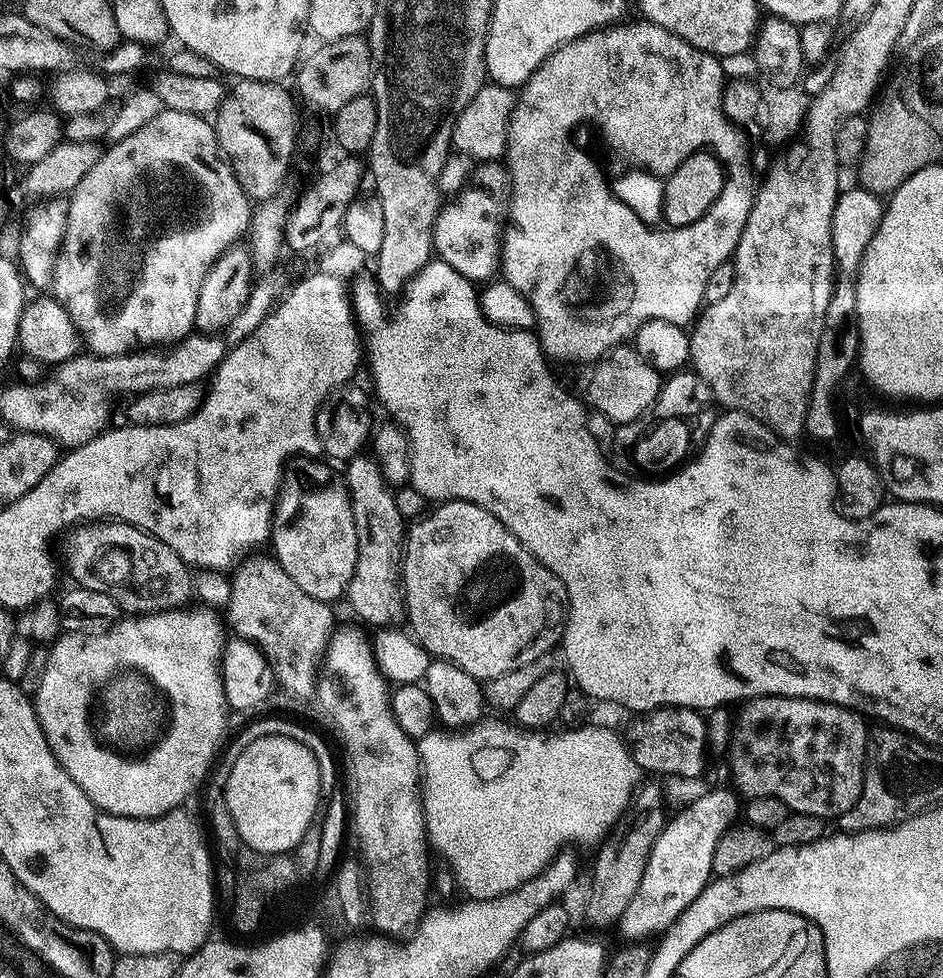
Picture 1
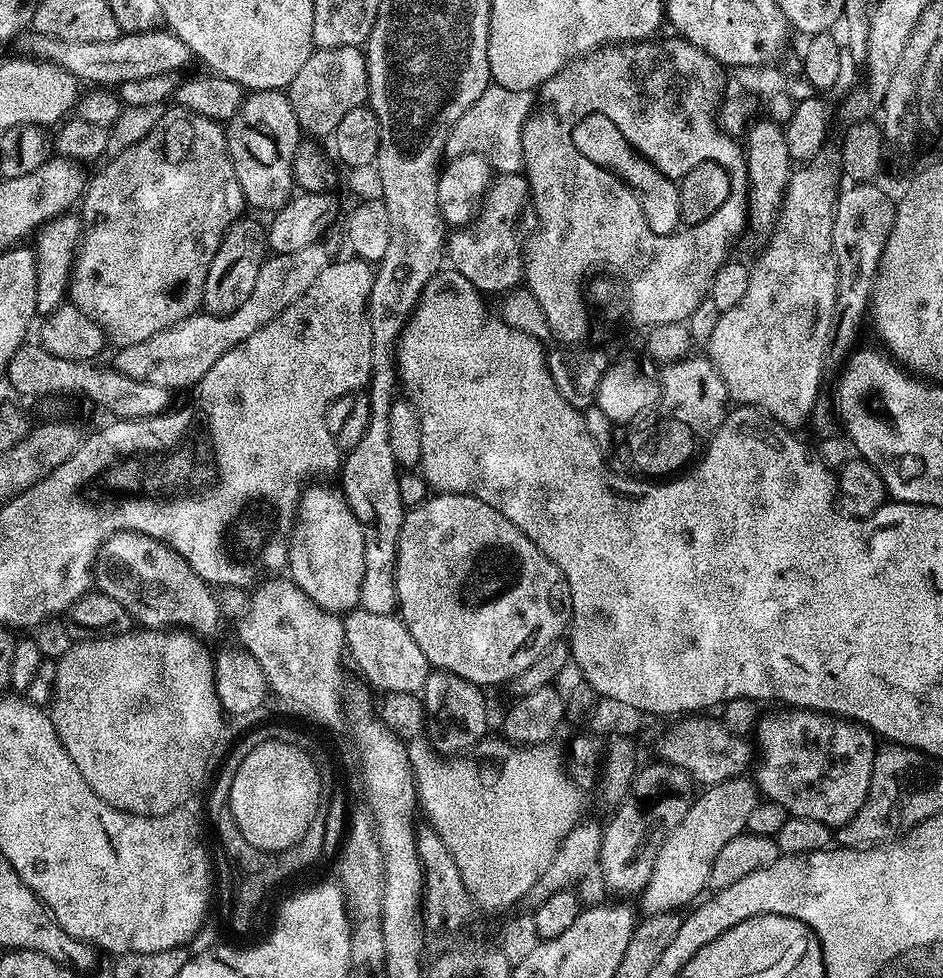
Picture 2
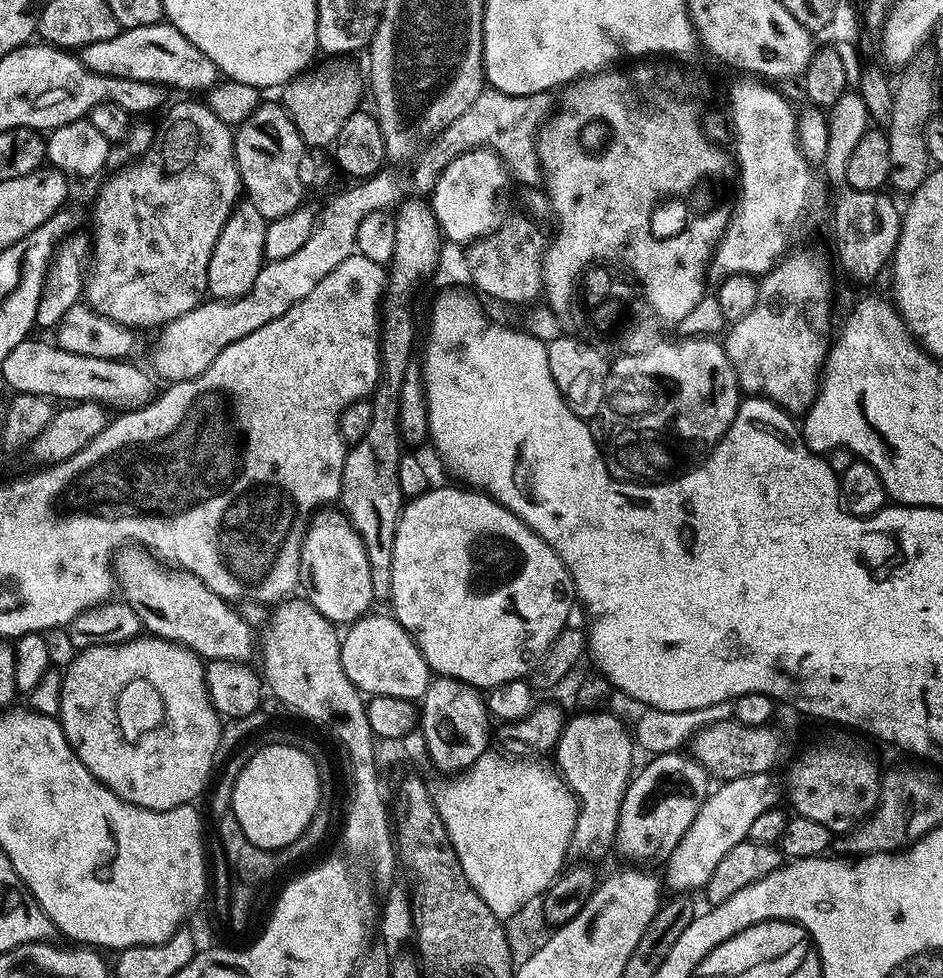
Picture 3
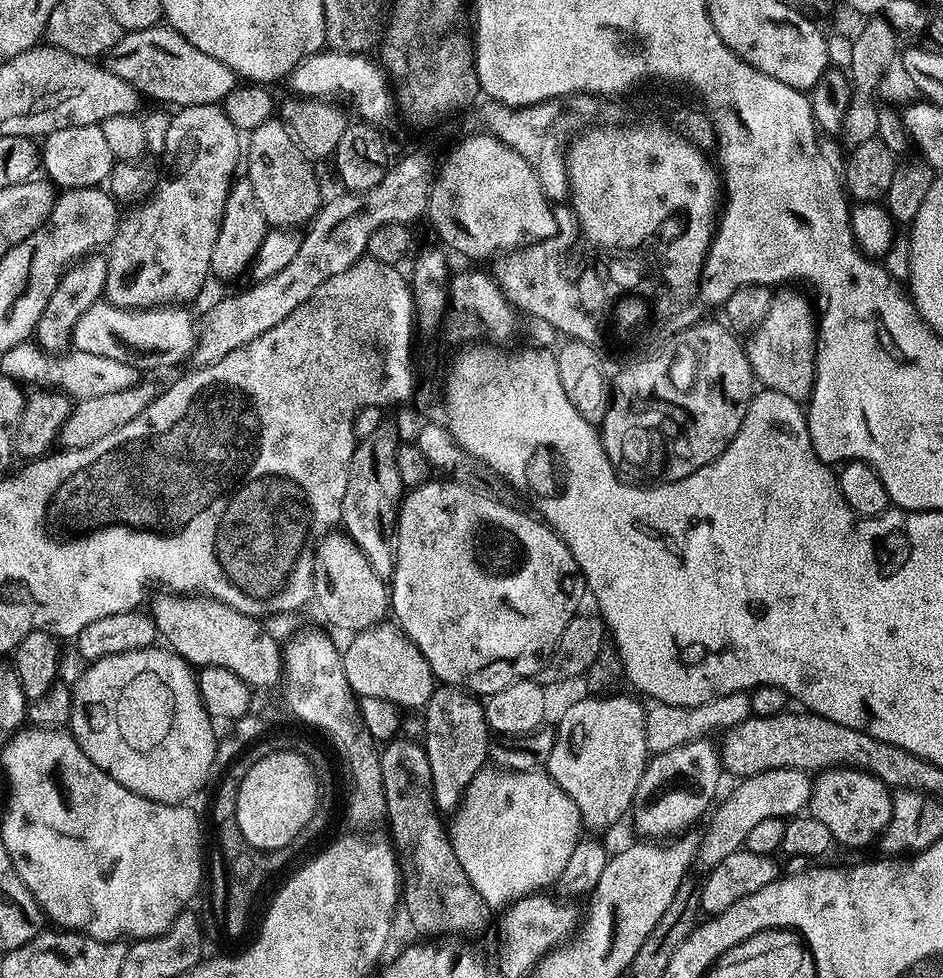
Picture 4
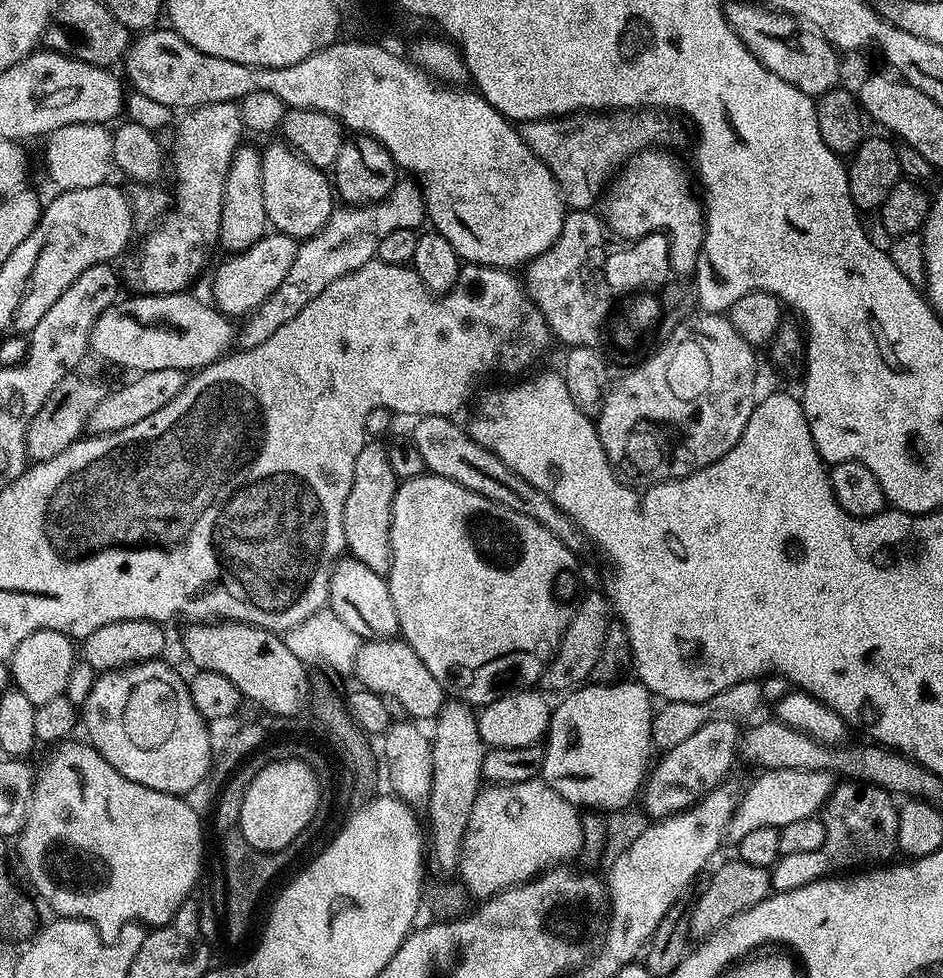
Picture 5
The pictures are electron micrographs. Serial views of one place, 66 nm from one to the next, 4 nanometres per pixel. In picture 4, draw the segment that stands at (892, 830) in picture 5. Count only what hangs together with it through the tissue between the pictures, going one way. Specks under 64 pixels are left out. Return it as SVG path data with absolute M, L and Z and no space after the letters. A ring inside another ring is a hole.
M858 768L825 770L815 779L810 801L810 815L818 818L830 830L837 845L864 848L888 827L892 817L892 797L888 785Z

